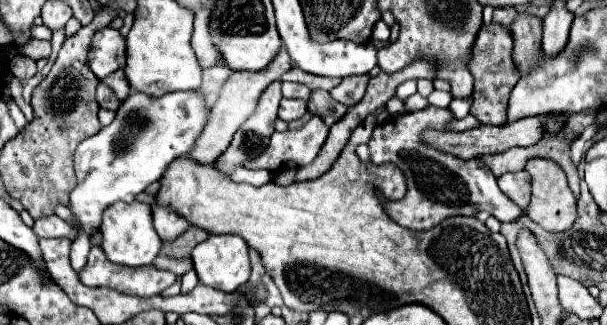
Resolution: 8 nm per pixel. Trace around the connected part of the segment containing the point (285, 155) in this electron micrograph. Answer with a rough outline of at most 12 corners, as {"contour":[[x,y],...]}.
{"contour":[[322,118],[300,130],[274,132],[246,168],[274,172],[290,160],[306,166],[330,128]]}

